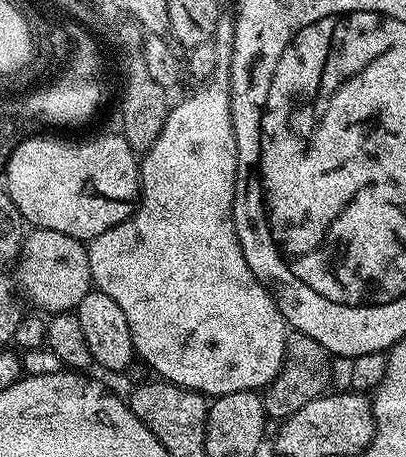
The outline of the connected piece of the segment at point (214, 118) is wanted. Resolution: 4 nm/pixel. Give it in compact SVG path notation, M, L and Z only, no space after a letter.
M221 60L217 64L217 68L213 72L211 79L204 81L195 91L192 92L188 98L183 98L179 103L172 105L167 112L167 119L165 120L165 128L161 128L161 136L157 136L157 140L153 145L148 148L142 155L141 165L139 167L139 185L141 187L141 201L130 216L125 219L121 224L117 224L113 228L109 228L109 232L101 232L101 236L90 239L86 243L87 256L89 258L89 272L91 273L91 285L94 289L105 292L105 296L109 296L121 307L121 312L125 312L125 320L129 320L129 328L131 329L131 335L133 336L133 344L135 345L136 355L140 359L144 358L147 361L147 366L151 370L156 370L158 377L165 382L172 382L178 386L184 386L187 390L197 390L204 396L218 396L221 394L232 394L233 392L245 392L246 390L254 390L256 392L262 391L268 386L271 381L278 376L280 370L285 365L285 359L289 354L289 327L287 321L281 316L281 312L277 308L277 304L271 295L267 293L267 287L262 282L257 280L257 276L253 276L253 272L249 268L249 264L245 262L245 256L241 252L239 247L239 241L237 240L237 232L235 231L235 225L233 224L233 196L235 195L235 173L237 172L237 140L235 139L235 129L231 123L231 68L226 61Z

